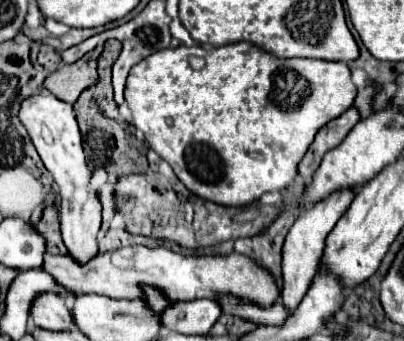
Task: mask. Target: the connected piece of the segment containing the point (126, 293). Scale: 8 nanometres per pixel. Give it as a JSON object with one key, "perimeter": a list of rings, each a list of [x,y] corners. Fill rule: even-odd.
{"perimeter":[[[128,246],[114,252],[98,252],[90,262],[84,264],[74,262],[70,254],[46,254],[42,268],[74,294],[110,292],[110,298],[138,300],[138,286],[154,286],[156,290],[162,290],[166,298],[172,298],[172,302],[196,298],[216,300],[214,294],[238,294],[238,298],[254,298],[254,302],[262,302],[262,306],[272,306],[280,298],[280,288],[274,274],[250,256],[238,252],[228,256],[184,256],[164,246]]]}

